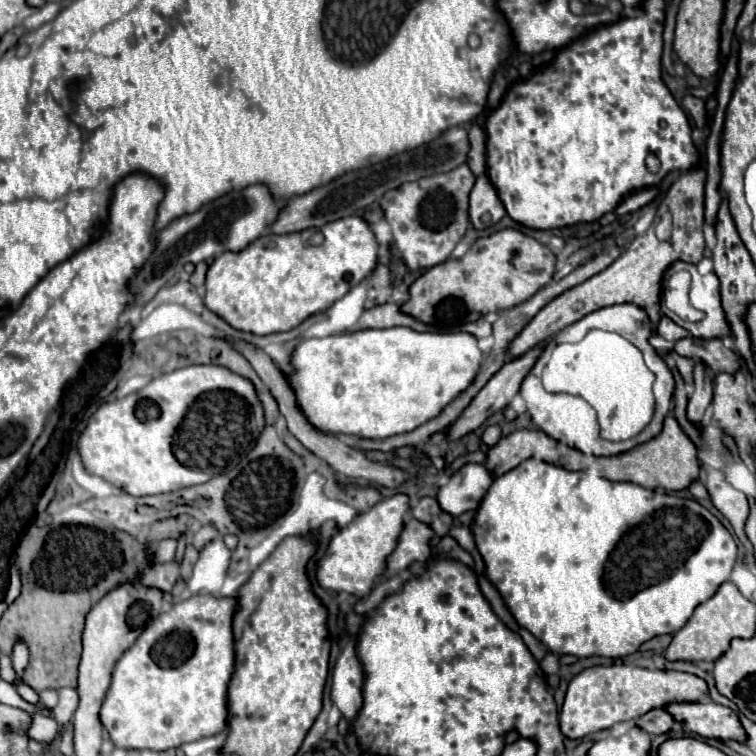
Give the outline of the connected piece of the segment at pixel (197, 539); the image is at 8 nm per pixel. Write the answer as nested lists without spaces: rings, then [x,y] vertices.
[[[204,524],[204,526],[200,526],[200,530],[194,534],[194,538],[192,538],[192,544],[194,544],[194,548],[202,548],[204,544],[208,544],[210,540],[214,540],[216,538],[216,528],[212,528],[210,524]]]

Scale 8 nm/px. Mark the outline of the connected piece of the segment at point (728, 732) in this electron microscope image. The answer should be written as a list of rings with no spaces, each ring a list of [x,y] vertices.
[[[704,700],[700,704],[668,704],[666,710],[674,716],[676,722],[684,726],[684,730],[698,736],[734,742],[748,740],[738,714],[712,700]]]

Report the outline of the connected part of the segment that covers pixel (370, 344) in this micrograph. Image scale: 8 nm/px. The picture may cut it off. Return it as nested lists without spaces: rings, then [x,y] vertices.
[[[412,328],[360,330],[352,334],[332,334],[308,338],[292,354],[294,374],[286,374],[306,418],[320,430],[332,434],[354,434],[362,438],[388,438],[412,432],[436,418],[460,392],[476,378],[482,362],[478,338],[468,332],[438,334],[416,332]]]

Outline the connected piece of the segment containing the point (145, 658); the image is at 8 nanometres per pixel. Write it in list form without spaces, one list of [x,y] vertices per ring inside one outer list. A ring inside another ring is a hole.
[[[194,594],[160,614],[118,660],[100,720],[120,748],[168,750],[228,728],[228,684],[234,674],[232,618],[236,598]]]

